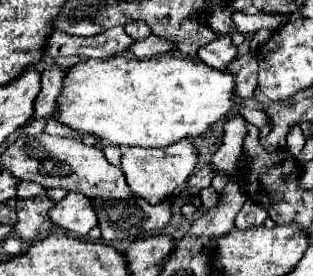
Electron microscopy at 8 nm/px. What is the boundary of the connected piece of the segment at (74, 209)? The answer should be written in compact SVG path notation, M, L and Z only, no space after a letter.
M68 192L68 196L50 210L50 218L56 226L76 232L78 236L86 236L98 224L94 202L78 192Z

